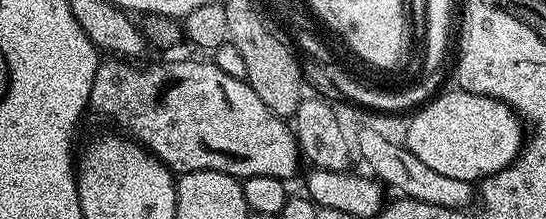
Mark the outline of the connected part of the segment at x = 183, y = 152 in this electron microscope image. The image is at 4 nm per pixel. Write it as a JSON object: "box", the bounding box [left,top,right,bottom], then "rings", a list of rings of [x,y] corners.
{"box":[90,59,301,179],"rings":[[[123,59],[100,60],[97,75],[93,75],[90,108],[116,121],[126,136],[148,149],[172,174],[221,171],[240,179],[257,175],[288,179],[298,171],[301,154],[292,126],[269,111],[246,80],[227,75],[211,59],[163,61],[160,65],[147,65],[144,69],[135,65],[138,64]]]}

